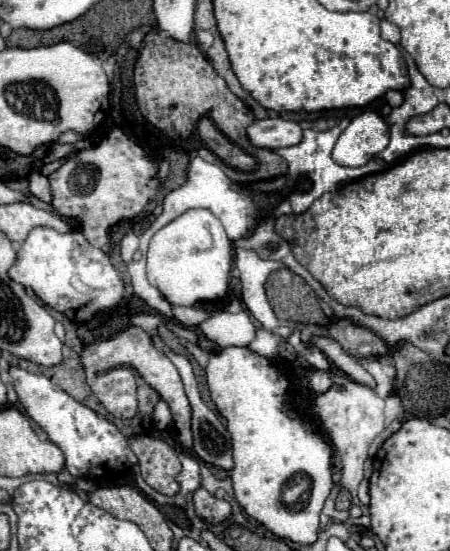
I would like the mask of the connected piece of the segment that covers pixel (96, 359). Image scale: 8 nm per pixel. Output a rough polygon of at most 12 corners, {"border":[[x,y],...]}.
{"border":[[138,326],[82,350],[86,372],[134,368],[170,406],[192,450],[190,404],[174,364]]}

